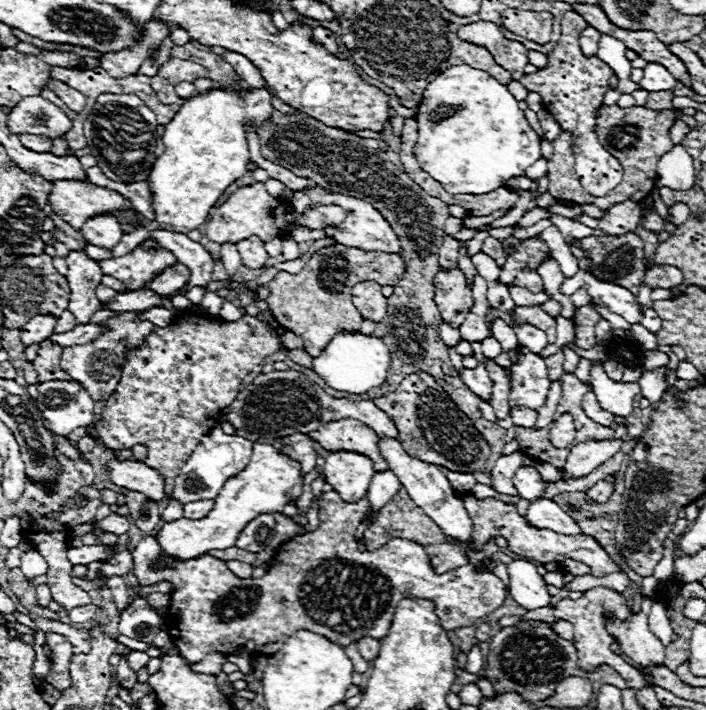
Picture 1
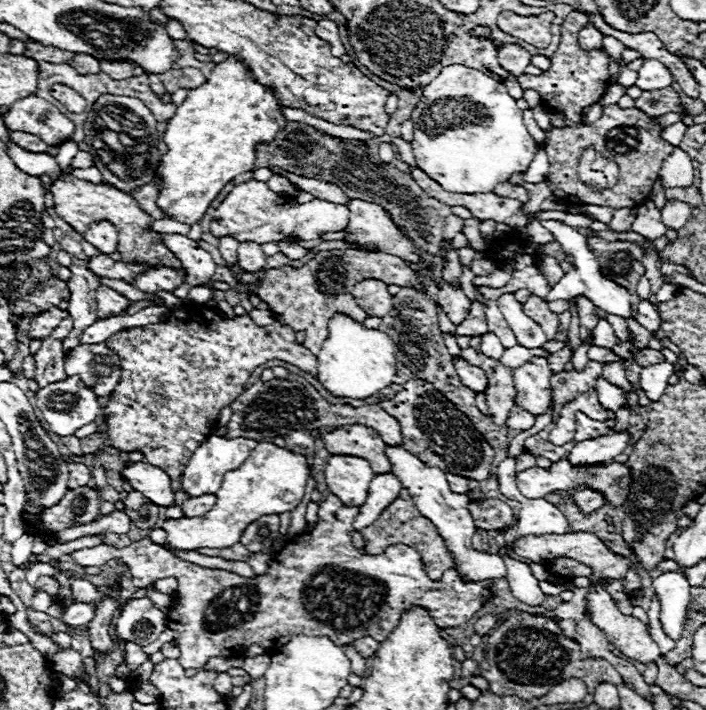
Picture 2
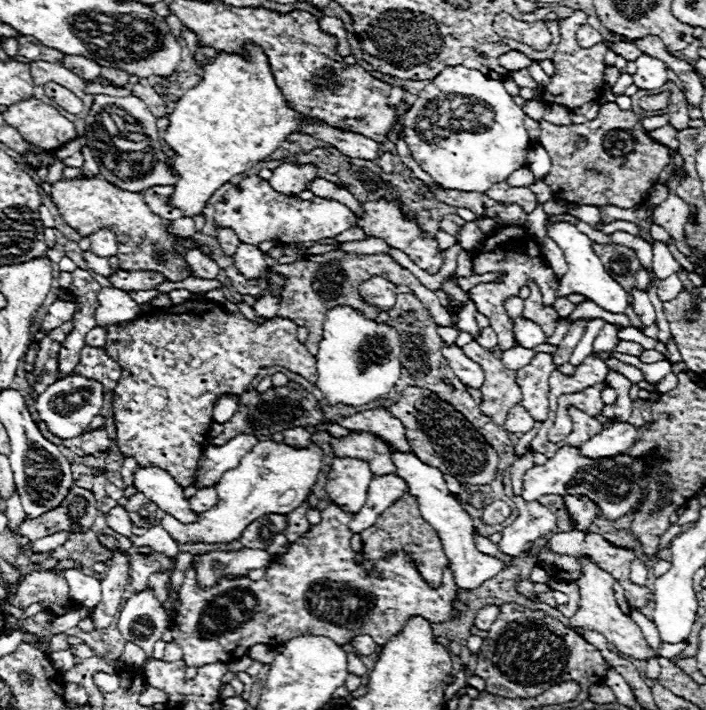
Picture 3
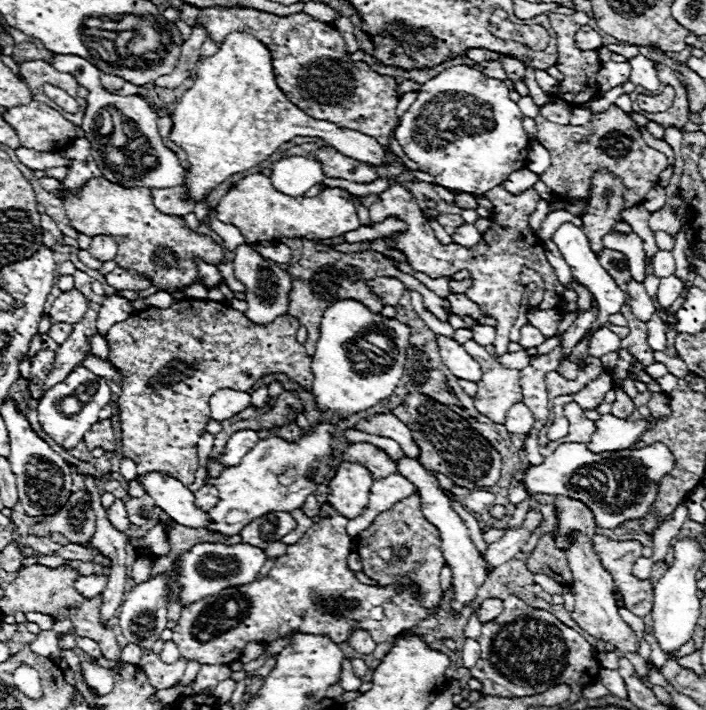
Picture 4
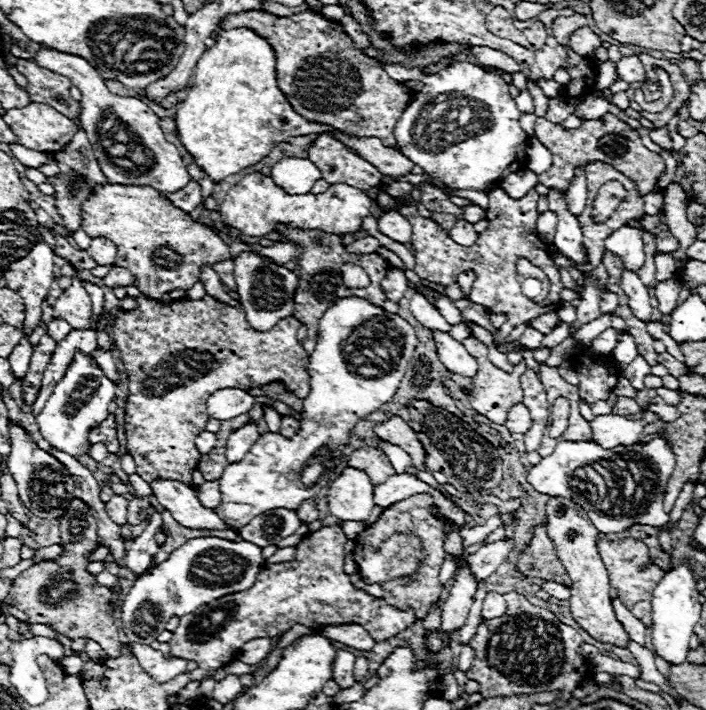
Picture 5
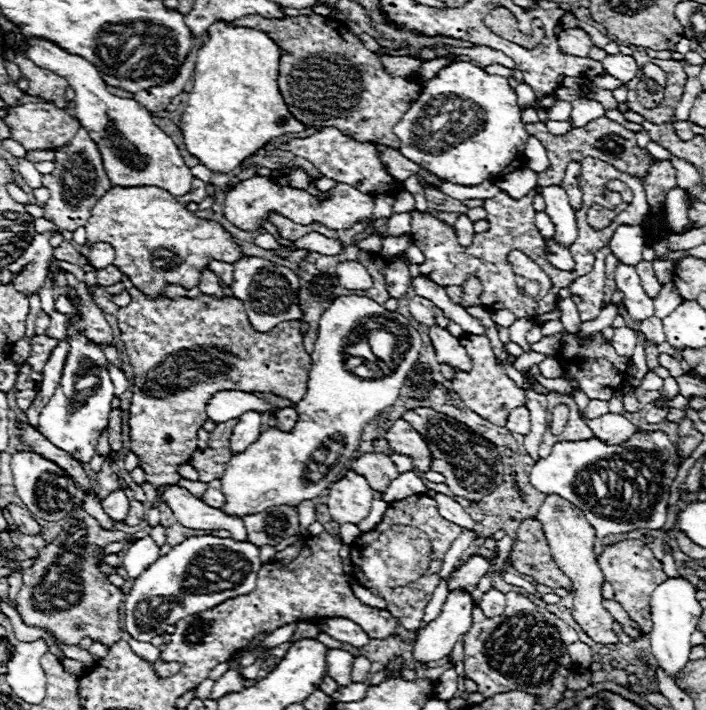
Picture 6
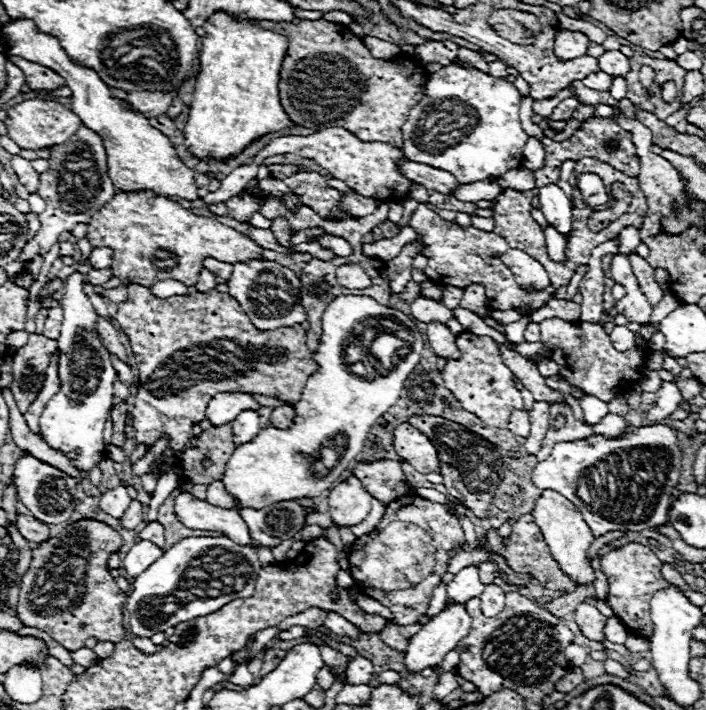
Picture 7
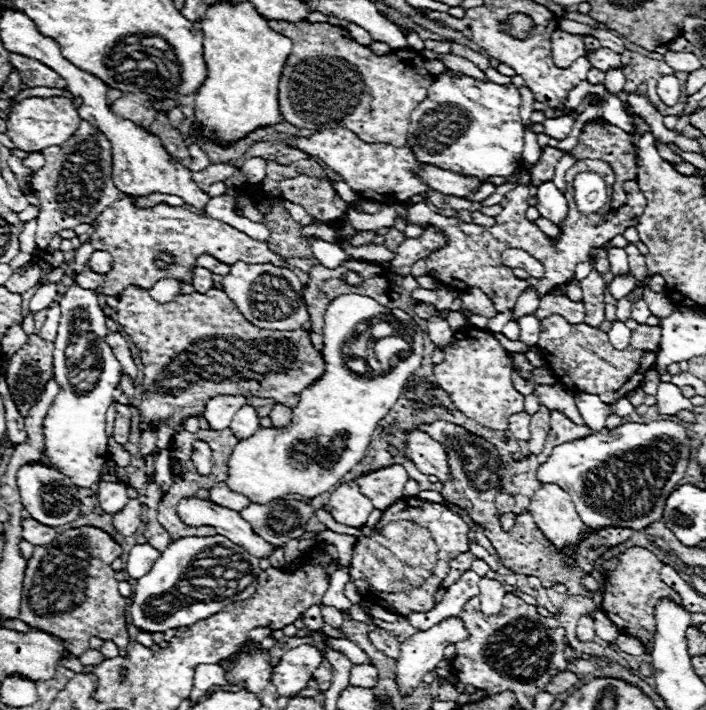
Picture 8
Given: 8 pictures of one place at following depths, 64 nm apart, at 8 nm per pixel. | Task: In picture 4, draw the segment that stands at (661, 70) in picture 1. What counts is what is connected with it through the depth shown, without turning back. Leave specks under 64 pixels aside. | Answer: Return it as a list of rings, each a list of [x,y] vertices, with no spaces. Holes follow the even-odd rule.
[[[638,54],[636,58],[630,60],[632,66],[632,74],[630,74],[630,82],[636,86],[642,86],[646,90],[658,90],[660,88],[660,78],[656,72],[656,64],[654,60]]]

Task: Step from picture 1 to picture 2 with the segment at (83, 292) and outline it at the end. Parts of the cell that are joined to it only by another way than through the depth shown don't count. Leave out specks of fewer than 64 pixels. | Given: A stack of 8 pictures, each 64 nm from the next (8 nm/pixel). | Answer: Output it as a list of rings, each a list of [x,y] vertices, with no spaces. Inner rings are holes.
[[[72,258],[70,272],[72,276],[68,280],[68,288],[70,288],[68,314],[74,320],[74,328],[64,340],[64,352],[78,346],[78,336],[82,334],[82,330],[96,322],[98,304],[96,304],[94,294],[96,294],[96,288],[100,286],[100,276],[96,276],[84,260]]]

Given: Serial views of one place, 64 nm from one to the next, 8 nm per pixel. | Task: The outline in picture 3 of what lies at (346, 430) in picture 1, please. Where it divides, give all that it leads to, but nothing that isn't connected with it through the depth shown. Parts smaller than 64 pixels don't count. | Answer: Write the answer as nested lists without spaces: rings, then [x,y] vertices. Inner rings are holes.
[[[352,430],[348,436],[332,438],[330,444],[332,444],[332,450],[336,456],[352,456],[352,458],[368,462],[372,474],[376,474],[376,476],[384,476],[384,474],[396,470],[390,460],[388,446],[382,442],[382,438],[378,438],[370,432]]]

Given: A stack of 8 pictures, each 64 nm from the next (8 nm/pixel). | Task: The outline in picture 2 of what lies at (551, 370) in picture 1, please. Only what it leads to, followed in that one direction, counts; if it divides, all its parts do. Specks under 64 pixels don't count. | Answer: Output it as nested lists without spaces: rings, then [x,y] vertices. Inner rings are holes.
[[[562,348],[562,350],[558,350],[558,352],[554,352],[554,354],[548,356],[548,364],[552,368],[552,374],[558,374],[558,372],[564,370],[564,366],[570,360],[570,354],[572,354],[570,348]]]

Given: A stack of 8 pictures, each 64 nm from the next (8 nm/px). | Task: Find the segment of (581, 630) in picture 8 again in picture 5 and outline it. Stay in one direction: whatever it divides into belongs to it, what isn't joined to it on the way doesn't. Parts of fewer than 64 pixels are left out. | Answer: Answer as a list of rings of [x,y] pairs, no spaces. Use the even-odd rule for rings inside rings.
[[[550,498],[546,504],[546,514],[548,514],[548,536],[554,540],[560,562],[564,564],[566,572],[572,578],[572,586],[570,586],[570,612],[572,618],[598,642],[604,644],[614,644],[620,648],[628,648],[628,634],[624,630],[624,626],[618,622],[614,608],[612,608],[612,598],[610,598],[610,578],[608,572],[600,560],[600,554],[596,550],[596,536],[598,530],[592,524],[592,520],[588,520],[588,512],[584,512],[584,508],[580,508],[578,504],[574,504],[572,500],[564,500],[564,498]]]

